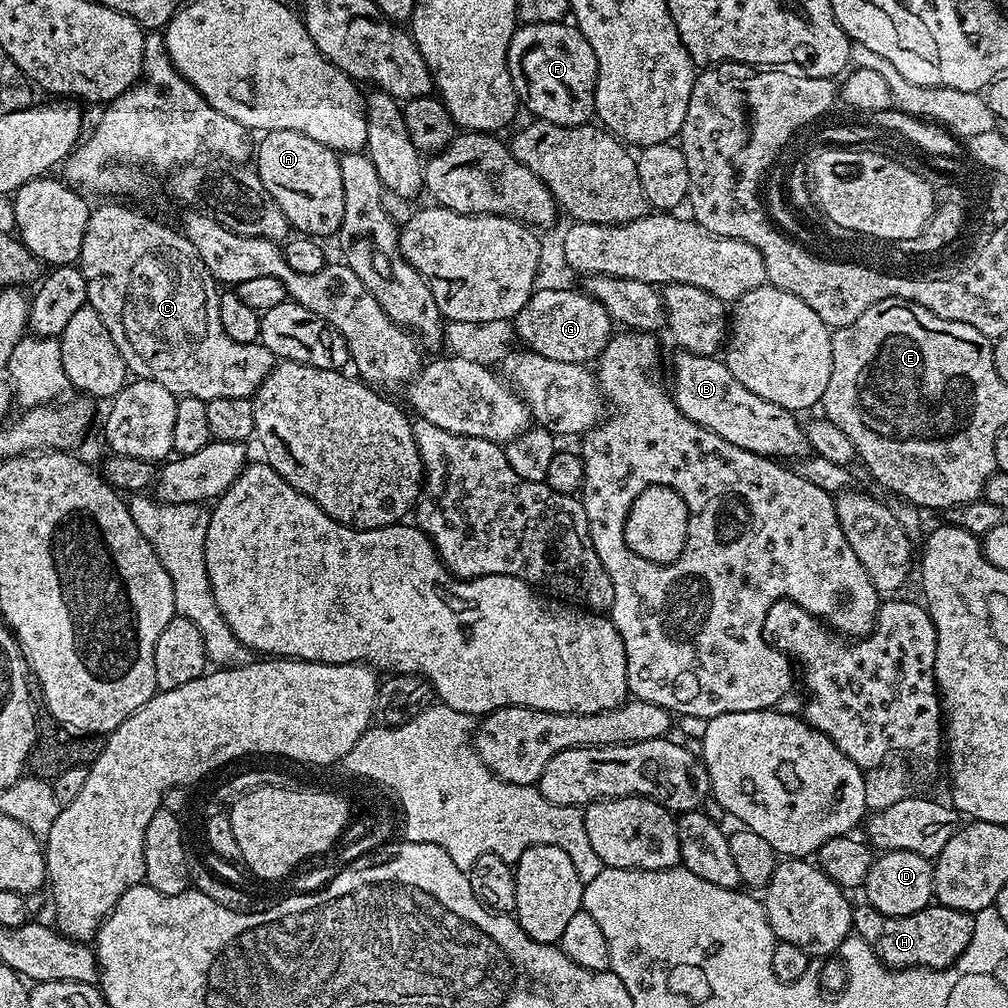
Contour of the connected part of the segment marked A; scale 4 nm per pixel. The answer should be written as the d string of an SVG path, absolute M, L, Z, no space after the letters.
M274 130L259 137L254 148L254 167L258 178L262 178L262 186L270 190L270 198L278 202L282 214L286 214L289 225L297 233L313 238L335 237L339 233L342 226L344 191L340 156L332 149L322 146L322 142L314 142L314 138L306 138L306 134L298 134L298 130Z

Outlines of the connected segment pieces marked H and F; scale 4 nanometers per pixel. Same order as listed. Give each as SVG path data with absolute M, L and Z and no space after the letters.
M867 902L857 903L852 909L855 935L862 937L878 959L891 969L948 968L963 954L966 946L970 946L975 921L971 912L954 910L938 903L909 916L884 916Z
M571 23L520 24L510 42L508 69L517 97L535 119L571 128L593 119L598 62L590 42Z

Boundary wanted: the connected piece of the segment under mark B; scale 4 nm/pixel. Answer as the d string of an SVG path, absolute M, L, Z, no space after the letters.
M683 350L677 351L677 353L677 356L672 360L672 384L670 380L670 391L672 393L672 401L678 406L678 410L682 410L682 414L686 414L686 418L698 422L698 426L702 426L722 438L726 438L726 442L734 442L734 446L742 446L742 450L750 450L759 456L779 458L781 461L791 462L801 456L809 455L810 449L808 447L808 434L805 425L803 423L799 424L796 421L799 419L793 413L786 411L785 408L778 406L774 402L766 402L766 398L758 398L758 394L753 394L750 390L746 390L746 386L742 386L742 382L738 382L738 378L734 378L734 374L730 374L730 370L724 365L723 359L716 356L696 356L693 352Z

